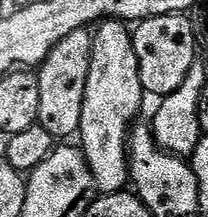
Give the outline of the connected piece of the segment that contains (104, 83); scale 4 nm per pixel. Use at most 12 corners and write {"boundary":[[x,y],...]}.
{"boundary":[[129,24],[92,31],[78,143],[97,192],[129,186],[146,92]]}

